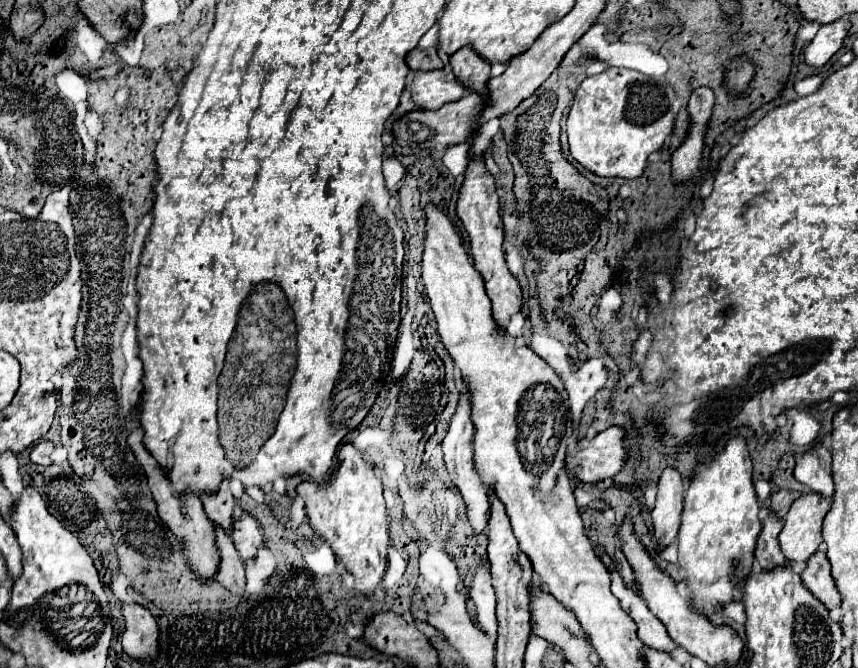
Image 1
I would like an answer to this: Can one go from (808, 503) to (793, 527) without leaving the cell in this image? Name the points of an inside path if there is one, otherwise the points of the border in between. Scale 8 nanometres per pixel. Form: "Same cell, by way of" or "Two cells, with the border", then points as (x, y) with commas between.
Same cell, by way of (797, 519)

